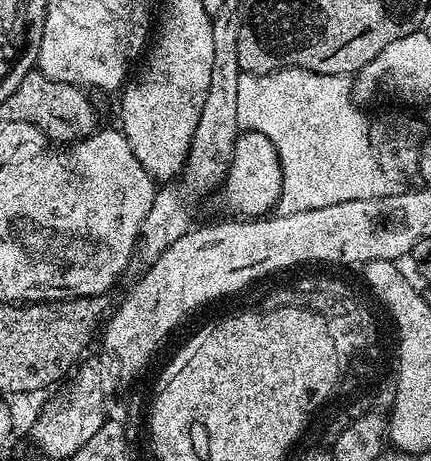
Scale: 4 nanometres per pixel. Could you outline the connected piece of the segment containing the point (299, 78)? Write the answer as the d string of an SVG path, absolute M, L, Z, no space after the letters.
M282 68L272 70L270 74L241 74L237 80L237 124L238 127L260 136L268 142L275 151L275 158L281 161L281 174L279 170L279 182L281 178L281 202L284 213L294 214L296 210L314 210L315 208L327 208L331 204L343 204L351 200L367 200L374 197L373 177L377 174L378 159L373 152L373 145L369 143L369 122L367 118L357 111L353 98L349 95L348 77L339 74L314 74L310 70L295 70Z

